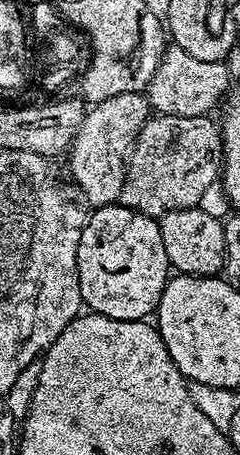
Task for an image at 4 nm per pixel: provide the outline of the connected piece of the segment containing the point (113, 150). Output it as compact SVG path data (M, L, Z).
M142 93L113 96L92 105L84 113L81 128L72 140L65 160L71 169L72 180L83 193L82 201L88 207L98 208L118 203L127 175L127 159L135 144L135 137L147 123L148 117L149 107Z

